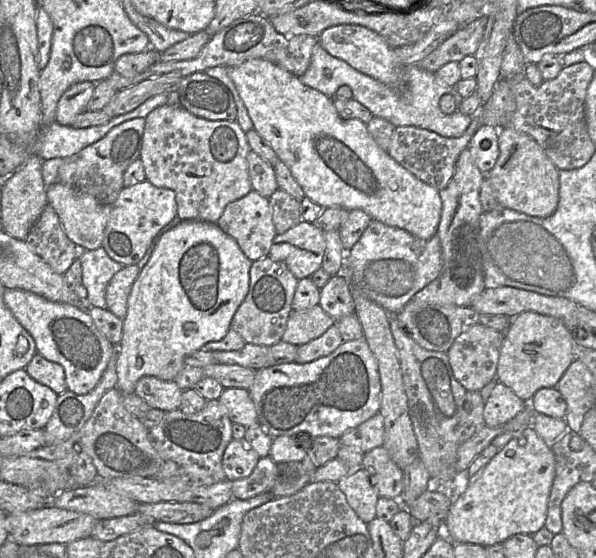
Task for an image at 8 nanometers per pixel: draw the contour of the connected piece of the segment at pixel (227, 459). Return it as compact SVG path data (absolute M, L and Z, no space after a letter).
M232 439L222 457L222 468L226 479L235 481L248 477L257 465L260 457L243 440Z

